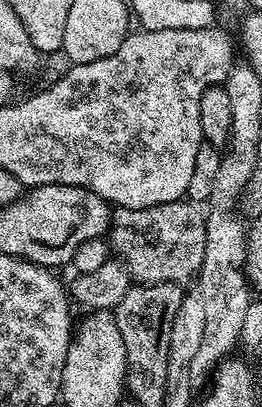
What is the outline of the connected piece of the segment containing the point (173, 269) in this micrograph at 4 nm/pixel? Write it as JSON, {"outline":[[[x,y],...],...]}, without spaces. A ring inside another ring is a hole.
{"outline":[[[187,199],[174,203],[162,203],[158,207],[145,209],[117,208],[110,226],[110,245],[115,256],[128,267],[129,273],[139,284],[157,285],[158,283],[174,283],[181,287],[197,276],[202,267],[202,255],[206,247],[205,214],[199,213],[197,206]]]}

